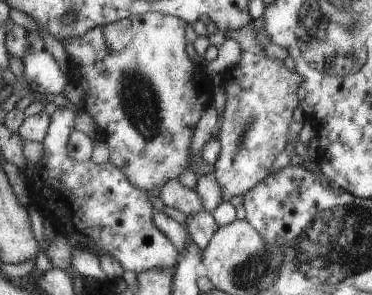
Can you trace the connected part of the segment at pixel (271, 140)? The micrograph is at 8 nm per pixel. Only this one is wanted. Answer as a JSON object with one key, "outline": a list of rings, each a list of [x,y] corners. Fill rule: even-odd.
{"outline":[[[251,21],[238,30],[226,31],[226,36],[240,45],[241,55],[235,67],[222,71],[225,102],[216,135],[220,150],[212,171],[220,185],[221,202],[227,202],[233,195],[246,193],[254,186],[253,183],[261,182],[261,177],[269,173],[273,159],[287,143],[291,113],[299,101],[297,85],[302,81],[301,76],[295,70],[285,69],[281,60],[265,55]]]}

